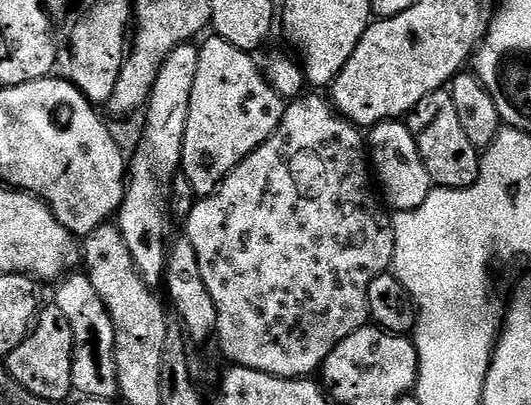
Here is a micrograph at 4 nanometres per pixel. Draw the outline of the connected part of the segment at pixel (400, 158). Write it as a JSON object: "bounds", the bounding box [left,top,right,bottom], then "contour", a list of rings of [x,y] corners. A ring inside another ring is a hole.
{"bounds":[367,120,435,211],"contour":[[[390,120],[372,127],[367,134],[367,146],[371,151],[371,162],[375,167],[380,193],[394,211],[414,210],[429,199],[429,194],[435,187],[426,175],[417,137],[411,133],[404,121]],[[409,154],[413,157],[413,162],[409,159]]]}

